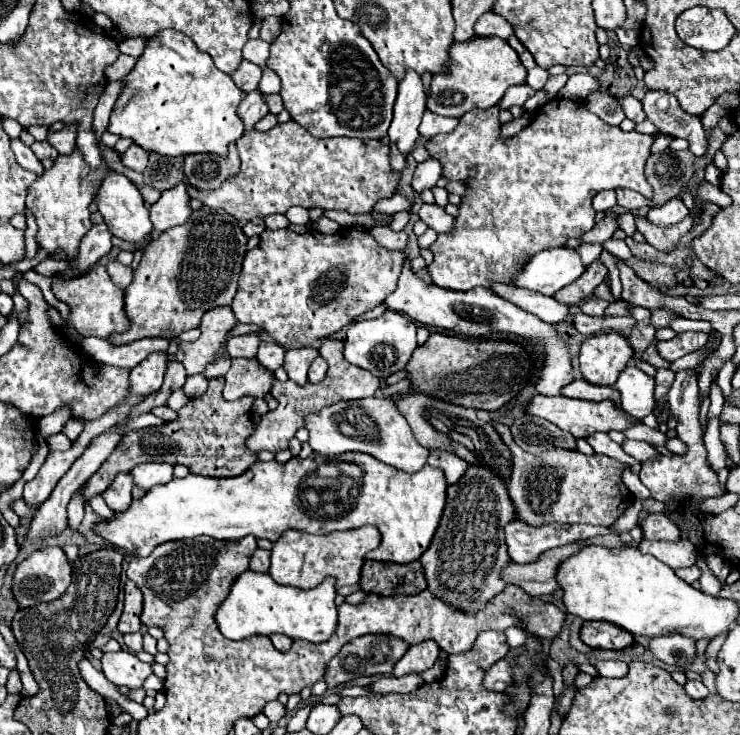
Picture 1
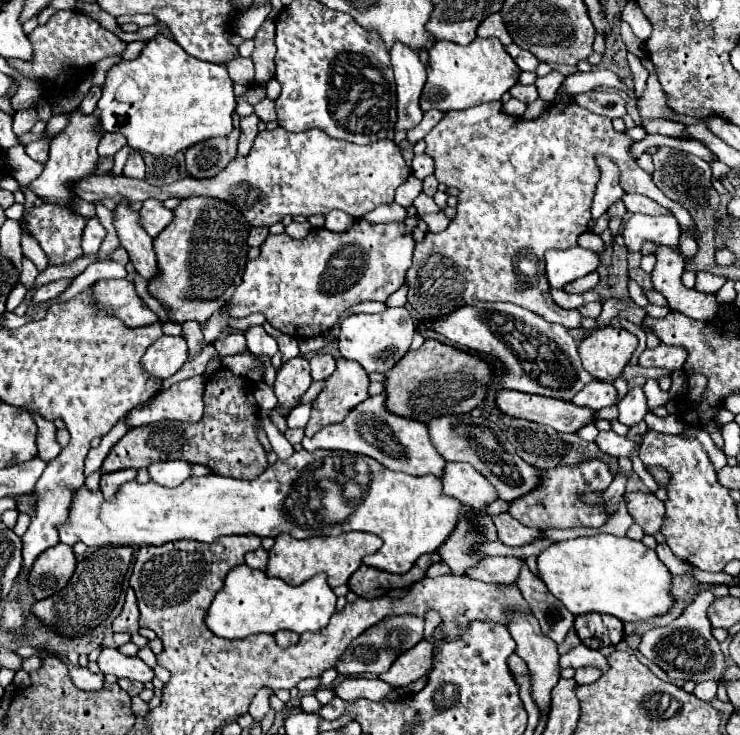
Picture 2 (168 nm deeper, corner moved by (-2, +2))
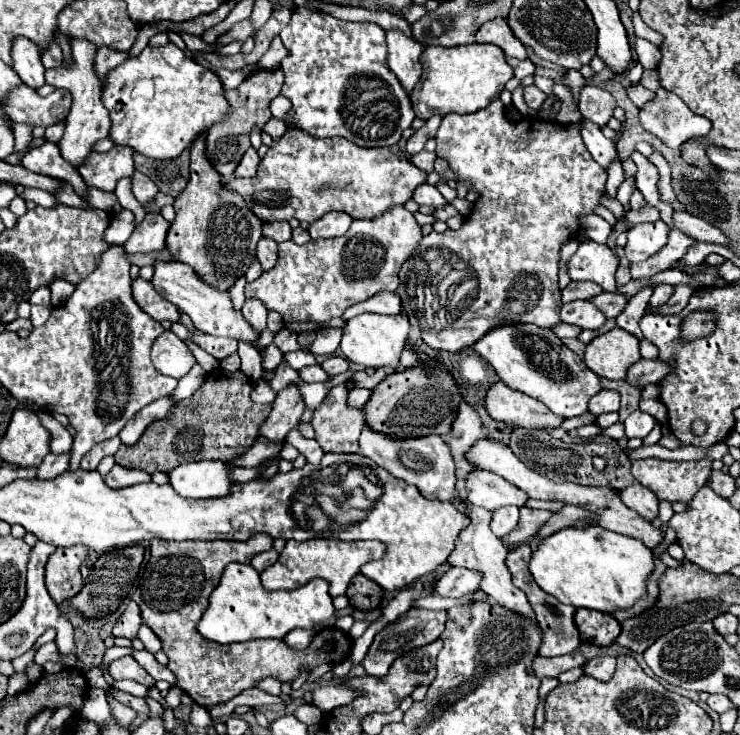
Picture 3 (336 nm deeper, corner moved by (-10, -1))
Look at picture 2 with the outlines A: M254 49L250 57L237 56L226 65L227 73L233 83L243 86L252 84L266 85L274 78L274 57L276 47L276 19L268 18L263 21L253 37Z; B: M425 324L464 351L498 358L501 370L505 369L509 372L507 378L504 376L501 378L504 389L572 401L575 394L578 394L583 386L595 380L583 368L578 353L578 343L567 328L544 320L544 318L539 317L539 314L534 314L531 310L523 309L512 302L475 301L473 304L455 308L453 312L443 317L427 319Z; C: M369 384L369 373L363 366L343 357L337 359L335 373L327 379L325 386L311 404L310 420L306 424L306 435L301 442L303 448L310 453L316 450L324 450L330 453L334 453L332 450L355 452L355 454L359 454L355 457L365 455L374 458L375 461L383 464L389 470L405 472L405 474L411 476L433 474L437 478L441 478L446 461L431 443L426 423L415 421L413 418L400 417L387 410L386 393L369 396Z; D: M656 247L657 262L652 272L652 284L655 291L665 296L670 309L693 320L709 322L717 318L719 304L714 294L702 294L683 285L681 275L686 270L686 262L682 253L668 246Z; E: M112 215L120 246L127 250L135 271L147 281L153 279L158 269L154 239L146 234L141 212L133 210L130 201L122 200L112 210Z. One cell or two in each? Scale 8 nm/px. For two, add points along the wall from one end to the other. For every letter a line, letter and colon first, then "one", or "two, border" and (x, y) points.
A: two, border (250, 56), (255, 71), (255, 83)
B: one
C: two, border (369, 397), (360, 401), (341, 421), (325, 425), (311, 436), (306, 435)
D: one
E: one

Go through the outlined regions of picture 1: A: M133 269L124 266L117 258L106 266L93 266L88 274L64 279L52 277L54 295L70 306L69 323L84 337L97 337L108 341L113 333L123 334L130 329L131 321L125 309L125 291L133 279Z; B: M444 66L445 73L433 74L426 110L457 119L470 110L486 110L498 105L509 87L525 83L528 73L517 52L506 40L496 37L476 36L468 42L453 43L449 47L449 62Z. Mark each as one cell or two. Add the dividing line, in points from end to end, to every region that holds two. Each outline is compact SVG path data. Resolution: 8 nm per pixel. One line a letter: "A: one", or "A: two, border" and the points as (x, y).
A: two, border (107, 267), (106, 270), (111, 280), (123, 290)
B: one

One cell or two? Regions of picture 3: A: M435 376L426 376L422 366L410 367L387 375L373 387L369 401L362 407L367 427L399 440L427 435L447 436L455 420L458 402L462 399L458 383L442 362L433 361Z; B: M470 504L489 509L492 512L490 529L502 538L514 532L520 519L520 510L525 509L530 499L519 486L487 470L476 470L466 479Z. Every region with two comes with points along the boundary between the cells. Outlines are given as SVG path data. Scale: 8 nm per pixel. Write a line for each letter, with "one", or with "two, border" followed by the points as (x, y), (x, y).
A: one
B: two, border (520, 509), (515, 505), (505, 505), (494, 508), (491, 511)

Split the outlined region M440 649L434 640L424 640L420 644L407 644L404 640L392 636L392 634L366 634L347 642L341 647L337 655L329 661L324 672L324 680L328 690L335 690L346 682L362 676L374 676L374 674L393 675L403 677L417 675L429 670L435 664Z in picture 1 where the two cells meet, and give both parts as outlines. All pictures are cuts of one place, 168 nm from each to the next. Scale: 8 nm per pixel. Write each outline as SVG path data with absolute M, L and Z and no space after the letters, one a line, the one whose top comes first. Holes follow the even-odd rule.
M366 634L347 642L341 647L337 655L329 661L324 672L324 680L328 690L335 690L346 682L362 676L374 676L374 674L392 675L397 661L404 656L410 644L404 642L392 634Z
M424 640L420 644L412 644L404 656L396 662L392 675L403 677L406 675L417 675L429 670L435 664L440 649L434 640Z

